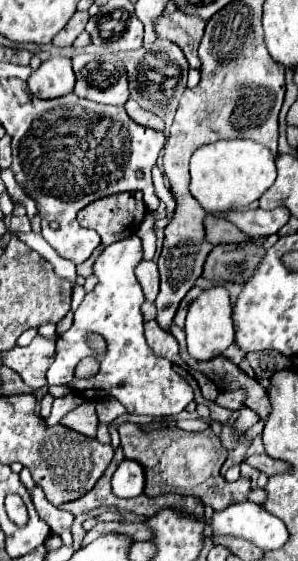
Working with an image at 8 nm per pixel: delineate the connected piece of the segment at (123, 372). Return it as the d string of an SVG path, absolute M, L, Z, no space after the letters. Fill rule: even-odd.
M134 234L126 240L114 242L94 262L94 276L98 284L88 292L74 312L72 328L56 340L56 360L48 370L48 384L68 384L88 400L102 400L106 396L116 398L126 406L130 414L146 414L152 418L166 418L180 414L192 400L190 384L172 368L166 358L154 356L144 338L144 320L140 306L144 304L144 292L136 280L136 266L142 262L142 240ZM86 332L98 332L108 342L106 356L98 356L100 370L90 378L76 378L74 370L78 362L92 354L86 344Z

